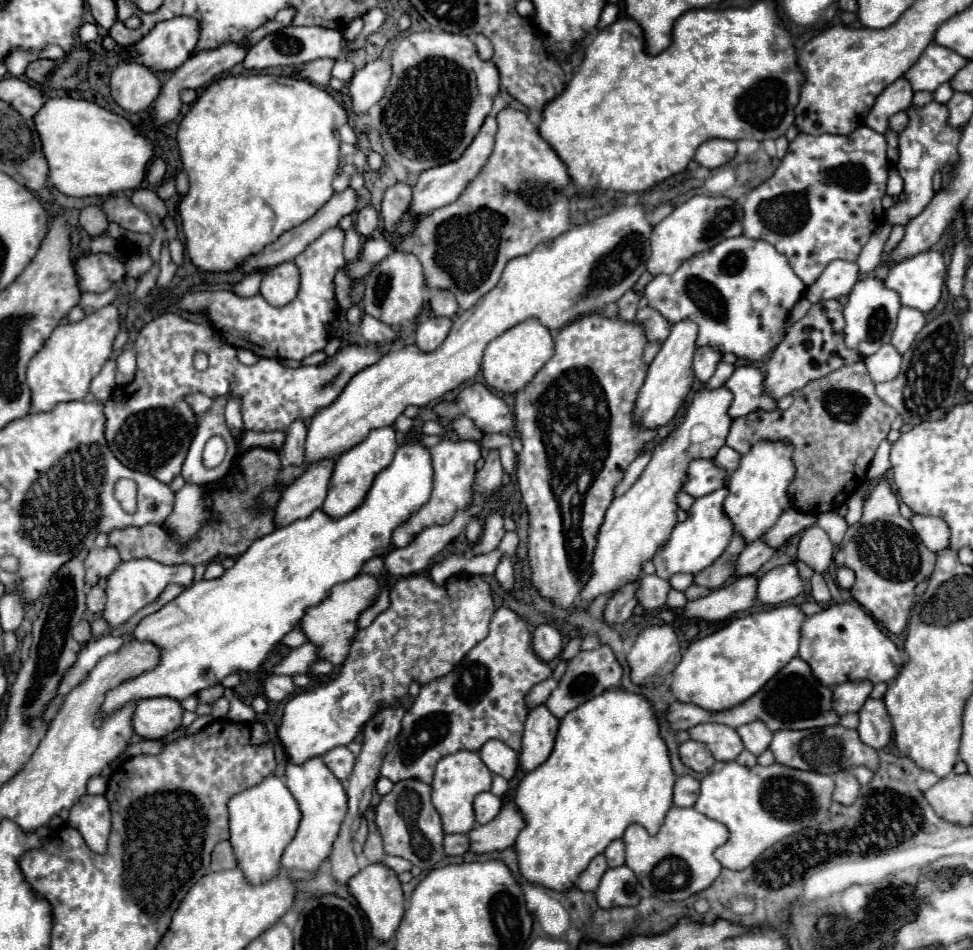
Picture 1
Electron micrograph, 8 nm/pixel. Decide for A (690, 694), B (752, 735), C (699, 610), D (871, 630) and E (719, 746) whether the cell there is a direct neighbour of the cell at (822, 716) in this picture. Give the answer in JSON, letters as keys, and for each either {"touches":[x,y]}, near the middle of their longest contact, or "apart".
{"A":{"touches":[737,703]},"B":{"touches":[760,721]},"C":"apart","D":{"touches":[813,672]},"E":{"touches":[713,722]}}

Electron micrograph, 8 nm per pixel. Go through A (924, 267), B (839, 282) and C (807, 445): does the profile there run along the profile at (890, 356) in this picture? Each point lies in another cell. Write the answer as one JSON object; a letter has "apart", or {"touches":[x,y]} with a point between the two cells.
{"A":"apart","B":"apart","C":{"touches":[867,372]}}

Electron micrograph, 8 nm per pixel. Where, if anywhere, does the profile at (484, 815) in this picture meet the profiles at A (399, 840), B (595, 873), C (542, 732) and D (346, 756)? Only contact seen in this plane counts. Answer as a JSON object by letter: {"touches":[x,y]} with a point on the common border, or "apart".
{"A":"apart","B":"apart","C":"apart","D":"apart"}

